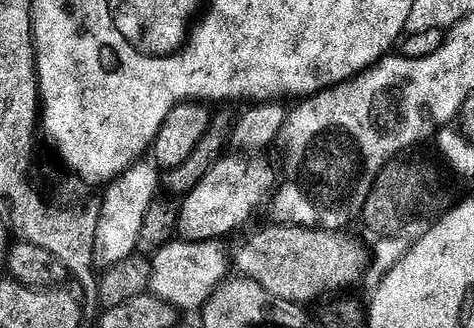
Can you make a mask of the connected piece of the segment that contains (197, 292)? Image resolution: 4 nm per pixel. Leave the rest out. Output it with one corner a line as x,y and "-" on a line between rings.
174,239
152,254
153,274
149,287
154,297
174,305
178,311
204,309
207,299
216,291
218,285
226,280
231,261
223,250
215,243
193,244

